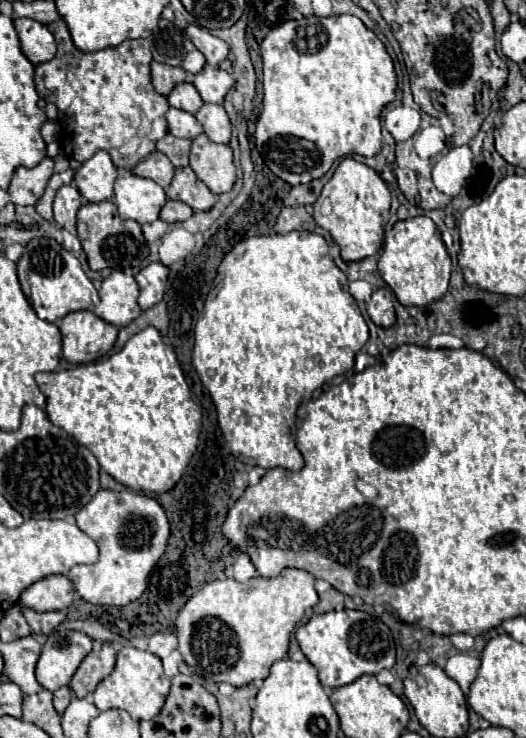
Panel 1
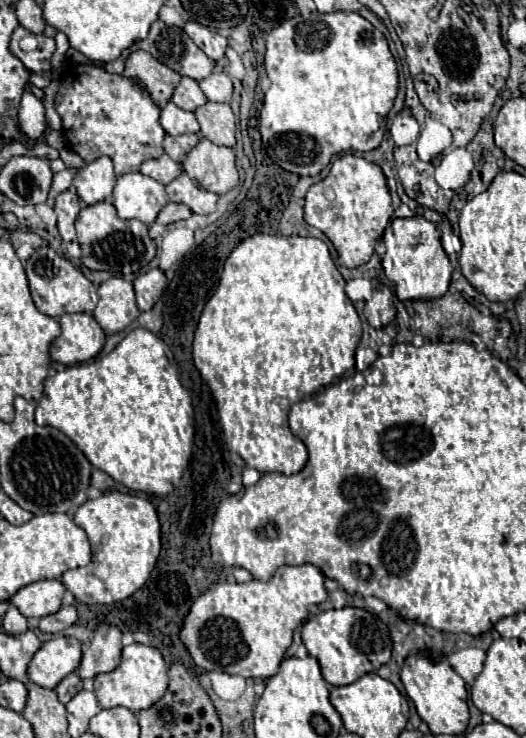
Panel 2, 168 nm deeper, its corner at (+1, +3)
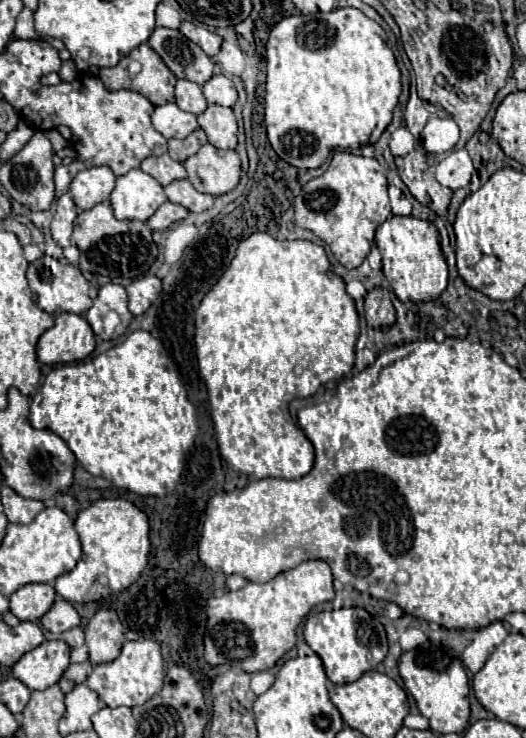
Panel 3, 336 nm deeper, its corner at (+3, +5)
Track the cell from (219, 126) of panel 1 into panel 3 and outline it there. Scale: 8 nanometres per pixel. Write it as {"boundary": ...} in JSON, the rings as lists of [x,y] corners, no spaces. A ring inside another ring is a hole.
{"boundary":[[[208,105],[208,109],[198,115],[200,127],[206,131],[208,141],[218,149],[236,149],[238,125],[230,107]]]}

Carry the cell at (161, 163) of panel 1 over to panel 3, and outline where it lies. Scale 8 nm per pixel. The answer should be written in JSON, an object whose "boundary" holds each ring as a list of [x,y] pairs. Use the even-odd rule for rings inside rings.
{"boundary":[[[160,155],[160,157],[146,157],[140,165],[140,169],[148,175],[152,175],[162,187],[170,185],[176,179],[186,179],[186,169],[182,163],[170,159],[170,155]]]}

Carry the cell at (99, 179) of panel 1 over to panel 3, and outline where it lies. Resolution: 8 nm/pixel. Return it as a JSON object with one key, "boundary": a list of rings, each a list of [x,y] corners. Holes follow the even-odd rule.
{"boundary":[[[90,167],[80,171],[70,185],[70,195],[82,211],[92,209],[98,203],[108,201],[112,189],[114,189],[116,175],[110,167]]]}

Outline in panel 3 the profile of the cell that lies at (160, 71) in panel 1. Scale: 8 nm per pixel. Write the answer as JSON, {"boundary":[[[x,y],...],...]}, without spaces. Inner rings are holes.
{"boundary":[[[142,43],[142,45],[138,45],[136,49],[132,49],[130,55],[124,57],[116,67],[100,69],[98,77],[100,77],[100,81],[106,85],[106,89],[110,89],[110,91],[118,91],[118,89],[138,91],[138,93],[142,93],[152,105],[164,105],[164,103],[172,103],[172,101],[174,101],[176,75],[164,65],[164,61],[160,59],[160,55],[158,55],[148,43]]]}

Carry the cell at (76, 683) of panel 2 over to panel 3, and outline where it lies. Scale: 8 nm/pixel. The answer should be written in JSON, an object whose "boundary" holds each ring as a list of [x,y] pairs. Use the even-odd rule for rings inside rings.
{"boundary":[[[72,663],[72,665],[68,665],[68,669],[64,671],[64,675],[62,675],[62,679],[60,679],[60,689],[62,689],[64,693],[68,693],[70,689],[74,689],[74,685],[84,683],[86,677],[88,677],[88,665],[84,665],[84,663],[74,665],[74,663]]]}

